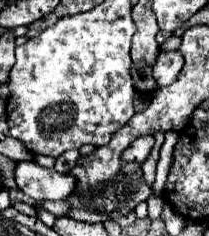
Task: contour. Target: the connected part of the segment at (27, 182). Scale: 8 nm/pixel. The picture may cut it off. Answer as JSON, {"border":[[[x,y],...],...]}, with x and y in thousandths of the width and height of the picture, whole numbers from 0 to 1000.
{"border":[[[77,686],[77,788],[163,847],[306,847],[354,814],[354,754],[278,737],[258,712],[211,712],[172,686]]]}

